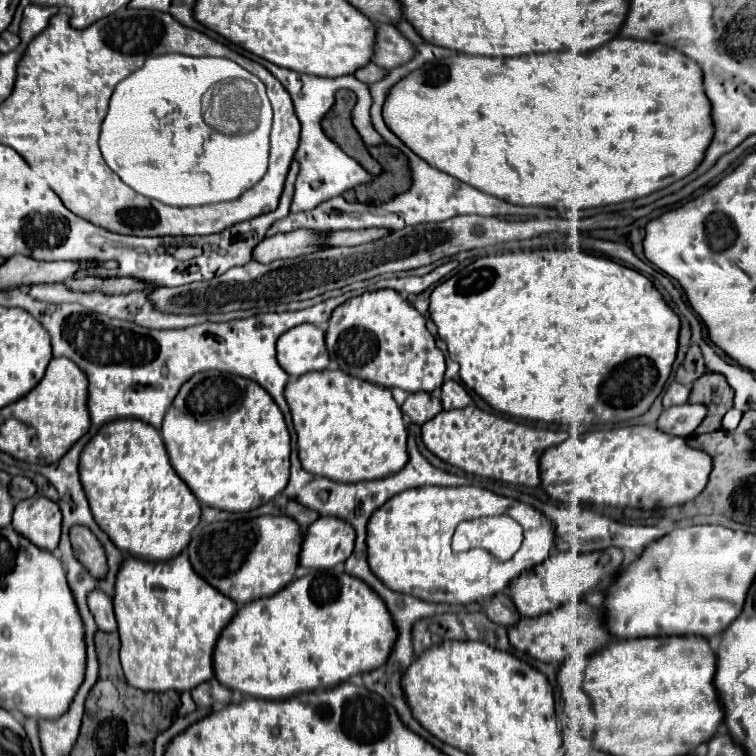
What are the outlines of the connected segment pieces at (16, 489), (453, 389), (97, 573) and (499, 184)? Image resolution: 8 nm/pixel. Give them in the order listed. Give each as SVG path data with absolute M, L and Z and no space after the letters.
M14 476L12 482L10 482L10 494L12 494L14 500L32 498L36 492L38 492L36 484L30 478L26 478L26 476Z
M446 380L442 384L442 406L444 410L454 410L454 408L464 408L470 404L468 392L454 380Z
M74 526L70 530L70 542L74 546L76 558L88 568L92 578L100 580L104 574L108 574L108 564L106 564L106 554L96 536L86 528L86 526Z
M614 38L604 46L586 54L546 52L546 54L530 54L530 56L516 56L516 58L488 58L488 56L458 54L444 60L434 60L422 66L420 70L408 74L390 90L382 114L388 128L430 166L510 204L546 206L556 210L568 210L568 208L584 210L584 208L620 204L662 190L674 184L676 180L682 180L684 176L692 174L698 168L698 164L704 158L704 150L708 150L708 142L712 142L712 134L714 134L712 110L710 110L708 96L704 94L704 76L698 64L674 48L668 48L658 42L634 40L634 38Z

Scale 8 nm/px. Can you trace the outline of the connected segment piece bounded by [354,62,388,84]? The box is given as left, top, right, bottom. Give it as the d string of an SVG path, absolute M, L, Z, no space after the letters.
M370 62L368 66L364 66L362 70L356 70L356 72L354 72L354 76L356 76L358 80L366 82L366 84L372 84L372 82L380 82L380 80L384 78L384 74L388 74L388 70L380 68L380 66L372 64L372 62Z

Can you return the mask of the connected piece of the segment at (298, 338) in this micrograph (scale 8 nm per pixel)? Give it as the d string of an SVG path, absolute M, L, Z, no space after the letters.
M300 324L284 332L278 342L278 364L290 378L324 370L328 366L328 352L324 346L324 332L318 326Z

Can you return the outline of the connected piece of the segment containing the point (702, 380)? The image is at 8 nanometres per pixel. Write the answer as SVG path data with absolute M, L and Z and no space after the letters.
M716 372L702 374L694 382L690 392L692 404L704 404L708 408L708 416L696 428L696 434L718 430L722 416L732 408L732 398L734 398L734 390L728 386L722 374L716 374Z

